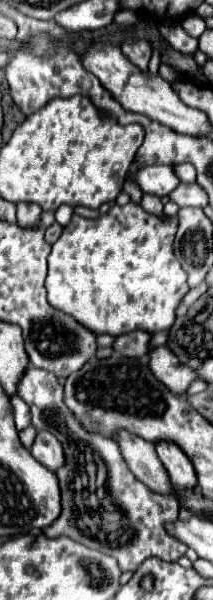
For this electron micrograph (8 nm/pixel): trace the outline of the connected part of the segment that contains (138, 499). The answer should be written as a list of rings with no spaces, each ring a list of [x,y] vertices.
[[[28,366],[16,384],[18,396],[30,406],[32,426],[20,431],[19,438],[25,448],[30,448],[36,437],[36,430],[52,432],[66,452],[66,464],[58,472],[62,490],[62,514],[56,524],[42,530],[46,536],[68,536],[88,548],[96,548],[118,560],[122,572],[136,570],[148,556],[160,556],[162,560],[176,562],[188,550],[176,538],[164,530],[164,520],[178,516],[176,500],[160,496],[146,488],[128,470],[126,460],[118,444],[100,434],[88,434],[68,412],[62,400],[62,386],[54,372]]]

